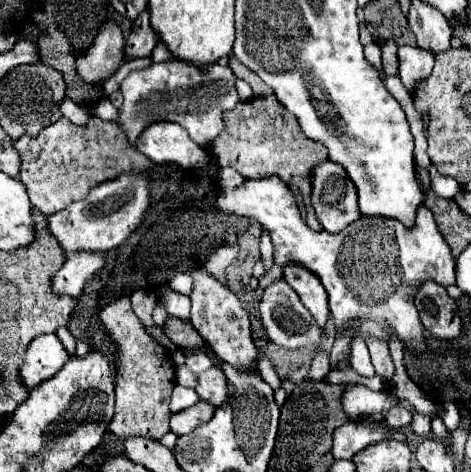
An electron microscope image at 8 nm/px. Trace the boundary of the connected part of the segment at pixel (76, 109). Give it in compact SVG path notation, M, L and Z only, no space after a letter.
M64 98L64 100L62 100L60 112L62 112L64 118L68 118L70 122L74 122L74 124L78 124L78 126L84 126L86 120L92 116L90 112L84 112L84 110L82 110L76 102L72 102L70 98Z

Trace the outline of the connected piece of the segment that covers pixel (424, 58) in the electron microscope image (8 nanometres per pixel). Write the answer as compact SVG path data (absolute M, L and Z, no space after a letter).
M400 46L398 48L398 76L402 84L412 92L420 80L426 80L434 66L434 54L422 48Z

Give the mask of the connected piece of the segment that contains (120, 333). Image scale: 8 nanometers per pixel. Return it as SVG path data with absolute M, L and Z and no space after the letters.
M118 298L115 302L104 307L99 317L102 320L109 336L118 344L118 370L116 370L116 414L109 424L109 430L116 436L143 436L146 438L162 438L166 432L170 432L168 428L168 420L170 420L170 394L174 388L174 380L176 380L176 366L174 362L170 362L170 352L156 344L156 340L146 332L146 326L140 322L140 318L134 314L132 310L130 298Z

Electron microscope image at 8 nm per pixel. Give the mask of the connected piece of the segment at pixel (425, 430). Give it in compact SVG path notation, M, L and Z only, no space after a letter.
M398 400L398 404L400 406L404 406L410 414L412 414L412 424L410 424L410 428L412 428L412 434L416 434L416 436L428 436L430 432L432 432L432 416L418 416L412 408L410 408L410 404L406 404L406 400Z

